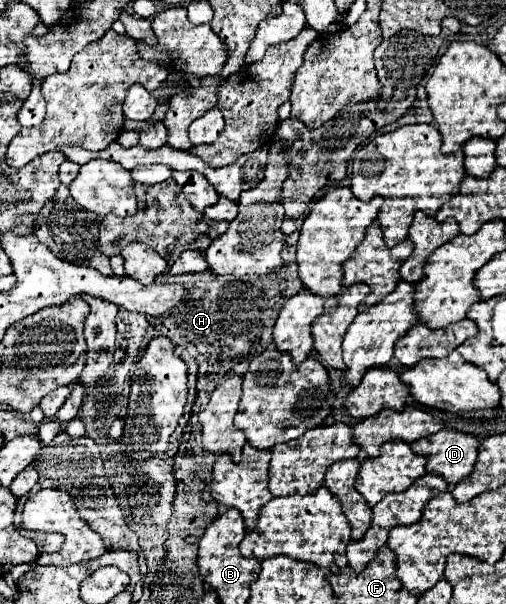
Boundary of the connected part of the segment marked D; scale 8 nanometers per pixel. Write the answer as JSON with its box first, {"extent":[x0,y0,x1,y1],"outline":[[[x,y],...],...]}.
{"extent":[411,428,479,484],"outline":[[[443,428],[437,434],[411,442],[411,448],[429,458],[427,472],[439,474],[447,484],[457,484],[471,474],[479,440],[473,434]]]}

